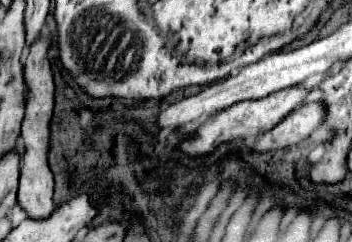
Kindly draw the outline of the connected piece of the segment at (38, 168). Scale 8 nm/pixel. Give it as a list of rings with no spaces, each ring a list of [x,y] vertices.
[[[41,32],[41,36],[29,46],[27,60],[25,60],[25,82],[29,88],[27,96],[27,108],[25,108],[25,120],[21,126],[21,136],[25,140],[25,156],[21,166],[21,180],[19,180],[19,206],[27,212],[33,220],[49,218],[55,212],[53,202],[53,174],[47,164],[47,148],[49,148],[49,120],[53,114],[53,72],[49,64],[49,46],[51,46],[51,34]]]

